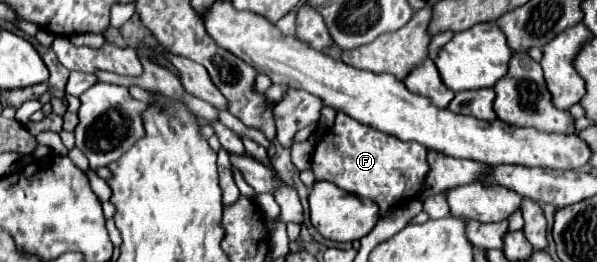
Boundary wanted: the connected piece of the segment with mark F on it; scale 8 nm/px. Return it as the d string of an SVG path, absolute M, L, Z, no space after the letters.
M339 111L331 131L315 145L311 167L317 179L329 181L325 175L331 175L331 183L343 191L375 201L379 205L379 217L383 217L383 213L403 203L409 195L421 195L423 177L427 177L427 147L419 143L407 145Z

